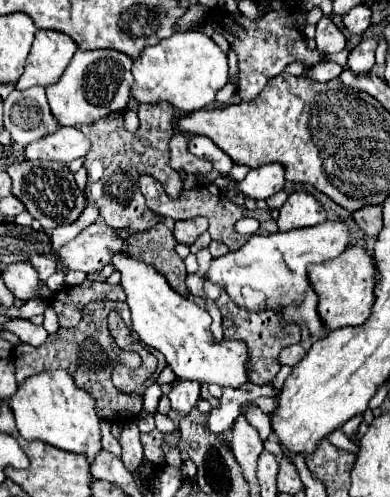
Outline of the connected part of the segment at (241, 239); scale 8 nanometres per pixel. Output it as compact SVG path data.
M140 175L140 177L138 177L138 187L140 187L142 195L146 197L146 205L148 205L154 213L158 213L158 215L162 215L162 217L170 217L170 219L174 219L174 221L178 221L178 219L190 219L190 217L200 217L200 215L202 215L202 217L208 217L208 221L210 221L210 237L216 239L216 241L222 241L224 245L228 245L230 251L240 249L240 247L246 243L246 239L248 239L246 235L238 235L238 233L234 231L234 223L236 223L242 215L254 217L254 219L260 221L260 229L258 229L260 235L268 235L268 233L276 233L276 231L278 231L278 225L276 225L276 221L274 221L272 215L270 215L270 209L254 209L254 211L248 211L248 209L242 207L242 211L240 211L240 207L234 205L226 195L222 195L222 193L220 193L220 195L212 195L206 187L184 189L178 199L168 197L166 191L164 191L164 187L162 187L156 179L152 179L150 175Z

